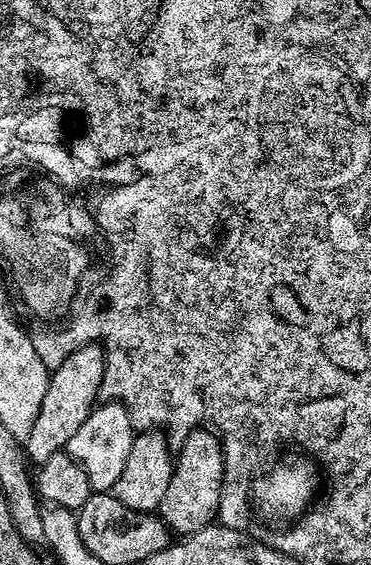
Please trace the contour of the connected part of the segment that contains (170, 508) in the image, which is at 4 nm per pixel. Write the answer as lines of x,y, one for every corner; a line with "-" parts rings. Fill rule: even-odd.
210,429
190,431
181,447
177,448
172,481
168,481
168,490
157,509
157,514
171,532
179,531
177,534
185,537
215,522
223,477
224,453
221,438

